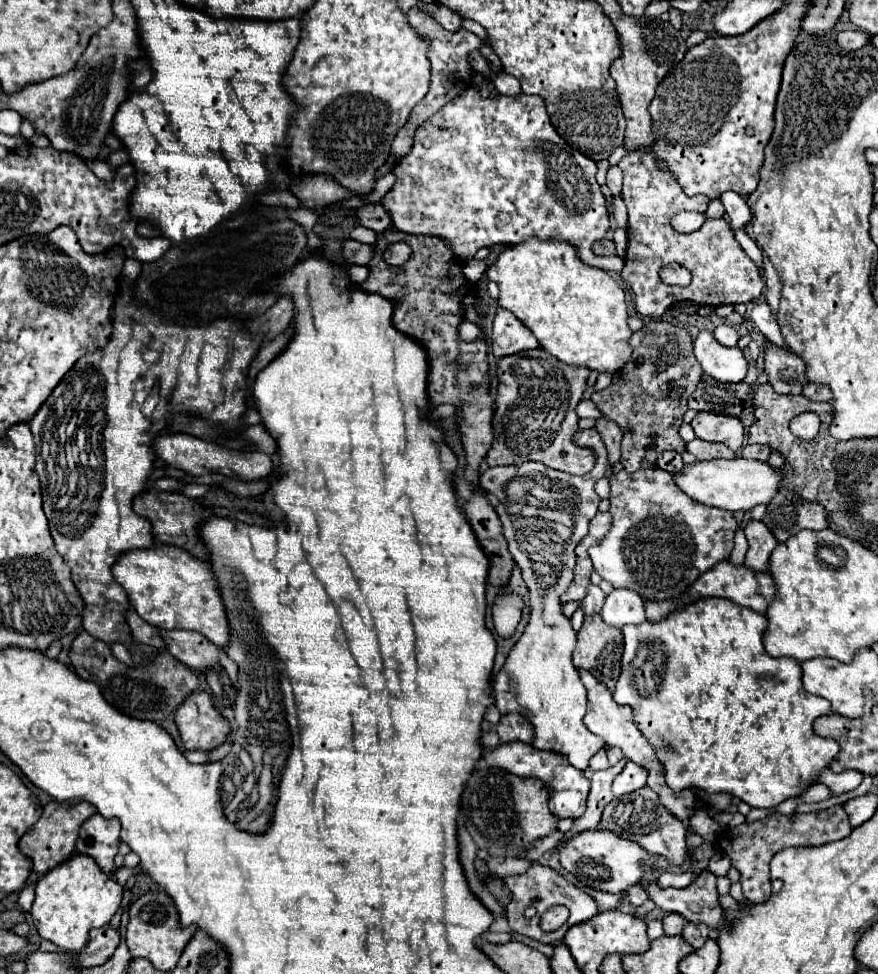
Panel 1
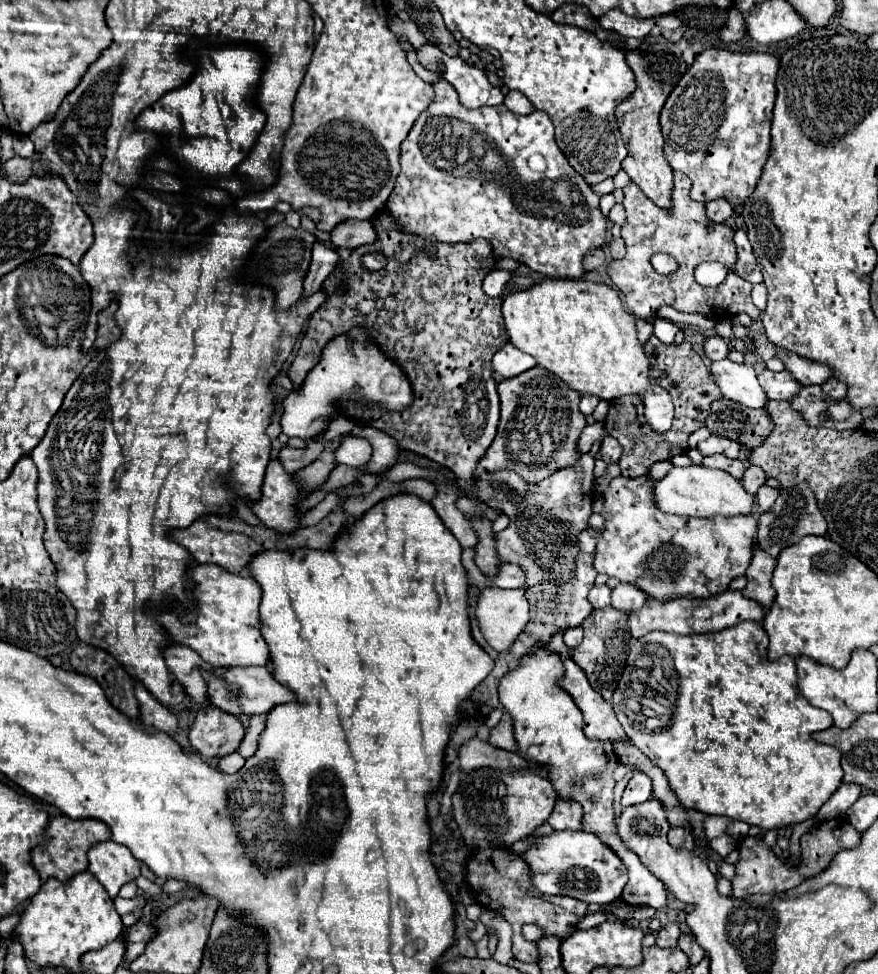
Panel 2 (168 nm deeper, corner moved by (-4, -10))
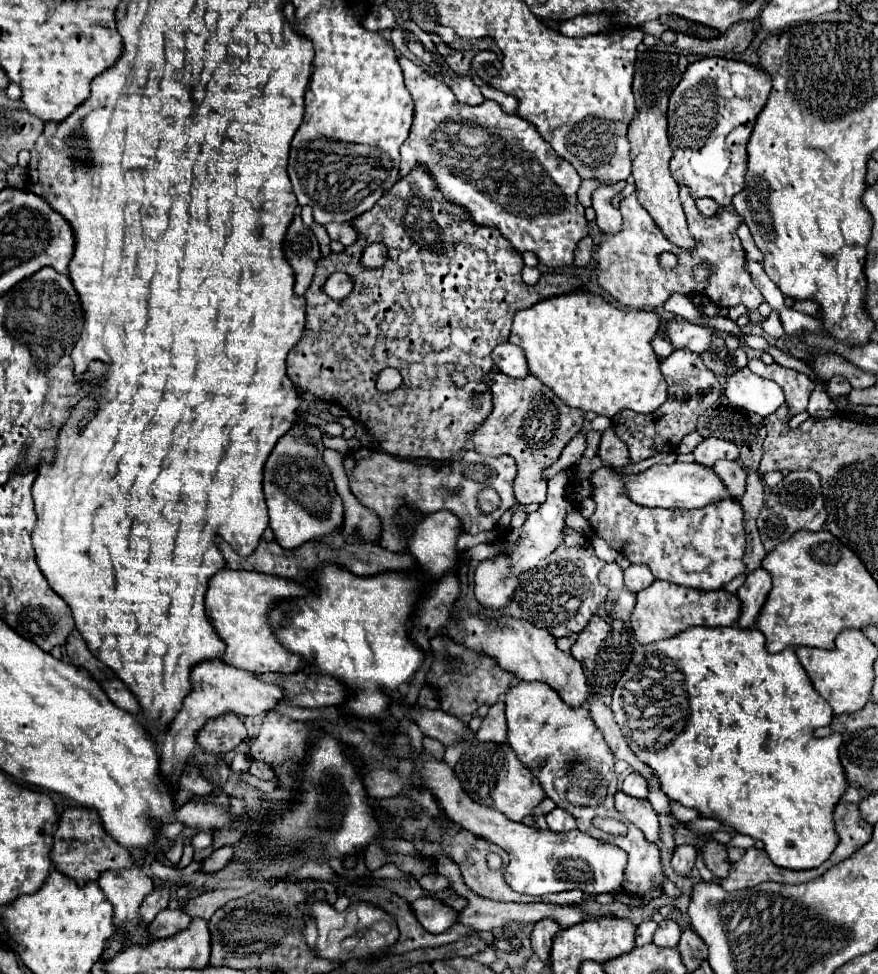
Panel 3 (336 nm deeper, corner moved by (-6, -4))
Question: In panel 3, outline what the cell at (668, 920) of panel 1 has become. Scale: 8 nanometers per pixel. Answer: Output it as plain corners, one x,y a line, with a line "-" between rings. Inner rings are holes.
662,920
652,938
656,946
676,946
678,940
680,940
680,926
672,920

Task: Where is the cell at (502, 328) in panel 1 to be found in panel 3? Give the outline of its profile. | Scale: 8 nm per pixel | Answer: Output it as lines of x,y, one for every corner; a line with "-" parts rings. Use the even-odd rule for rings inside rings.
506,342
506,344
498,344
492,352
494,364
500,368
500,372
504,372
510,378
526,378
528,376
528,364
524,360
524,354
518,346

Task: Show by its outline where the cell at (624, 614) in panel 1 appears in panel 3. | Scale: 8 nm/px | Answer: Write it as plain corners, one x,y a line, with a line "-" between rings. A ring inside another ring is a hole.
630,564
630,568
624,572
624,584
632,592
640,592
648,588
654,582
654,574
644,564

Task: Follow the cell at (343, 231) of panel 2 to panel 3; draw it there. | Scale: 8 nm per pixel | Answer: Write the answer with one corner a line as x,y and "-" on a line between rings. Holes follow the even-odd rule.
330,222
330,224
326,226
326,230
328,230
330,240
338,240
338,242
344,244
344,246
350,246
350,244
354,244
354,242
358,240
356,230
354,230
352,224
348,224
348,222
344,222
344,224
340,224
340,222

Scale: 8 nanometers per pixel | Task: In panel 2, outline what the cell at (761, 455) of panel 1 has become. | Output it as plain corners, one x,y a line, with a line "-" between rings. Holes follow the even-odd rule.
748,466
746,472
744,472
744,478
742,478
742,484
744,488
750,492
750,494
756,494
756,490
766,482
766,474
762,472
762,468
758,466

